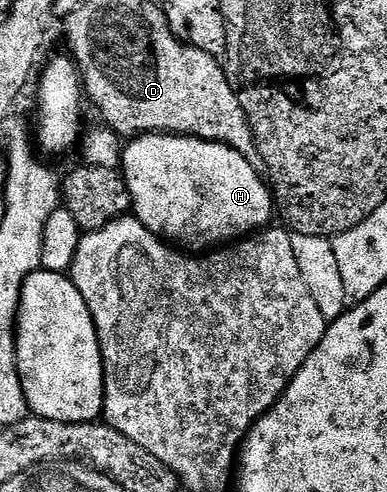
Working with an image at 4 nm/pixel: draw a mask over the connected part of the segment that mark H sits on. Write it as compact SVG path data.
M145 133L128 140L122 150L121 172L131 196L133 215L150 233L195 255L203 255L216 247L238 242L270 226L271 213L273 217L273 194L268 182L261 176L260 170L255 170L247 160L248 154L239 153L221 141L206 141L204 137Z

